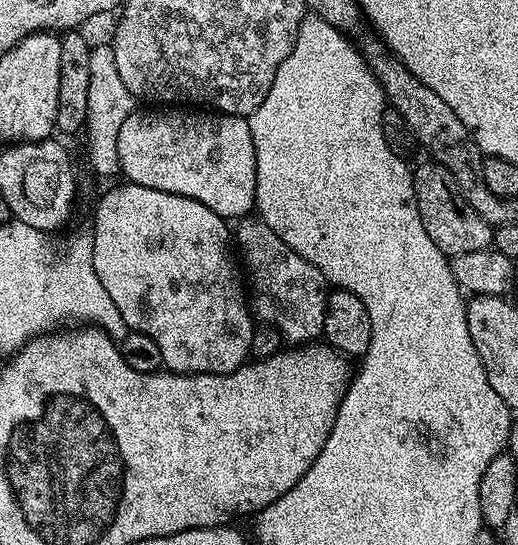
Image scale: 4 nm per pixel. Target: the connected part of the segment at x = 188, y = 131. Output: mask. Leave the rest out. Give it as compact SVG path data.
M134 110L122 130L118 130L120 172L131 183L154 186L163 192L194 198L202 206L210 206L214 214L226 221L236 222L247 217L256 207L256 155L254 138L247 119L215 110Z

